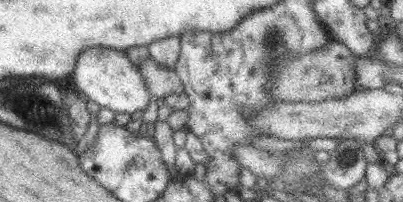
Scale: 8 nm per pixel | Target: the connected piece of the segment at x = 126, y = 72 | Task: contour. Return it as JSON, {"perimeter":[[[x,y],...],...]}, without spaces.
{"perimeter":[[[102,47],[88,48],[77,60],[77,66],[72,76],[75,87],[88,99],[117,113],[127,113],[128,115],[138,113],[138,111],[145,113],[154,100],[145,75],[139,66],[130,61],[130,57],[124,51]]]}

